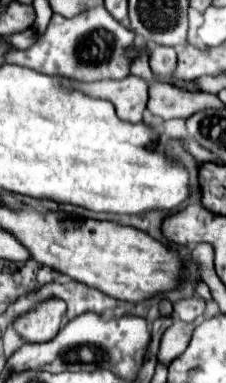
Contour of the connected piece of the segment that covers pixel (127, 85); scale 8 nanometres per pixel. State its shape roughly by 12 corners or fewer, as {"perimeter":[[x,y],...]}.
{"perimeter":[[142,78],[70,84],[88,96],[110,100],[118,118],[144,118],[148,86]]}

